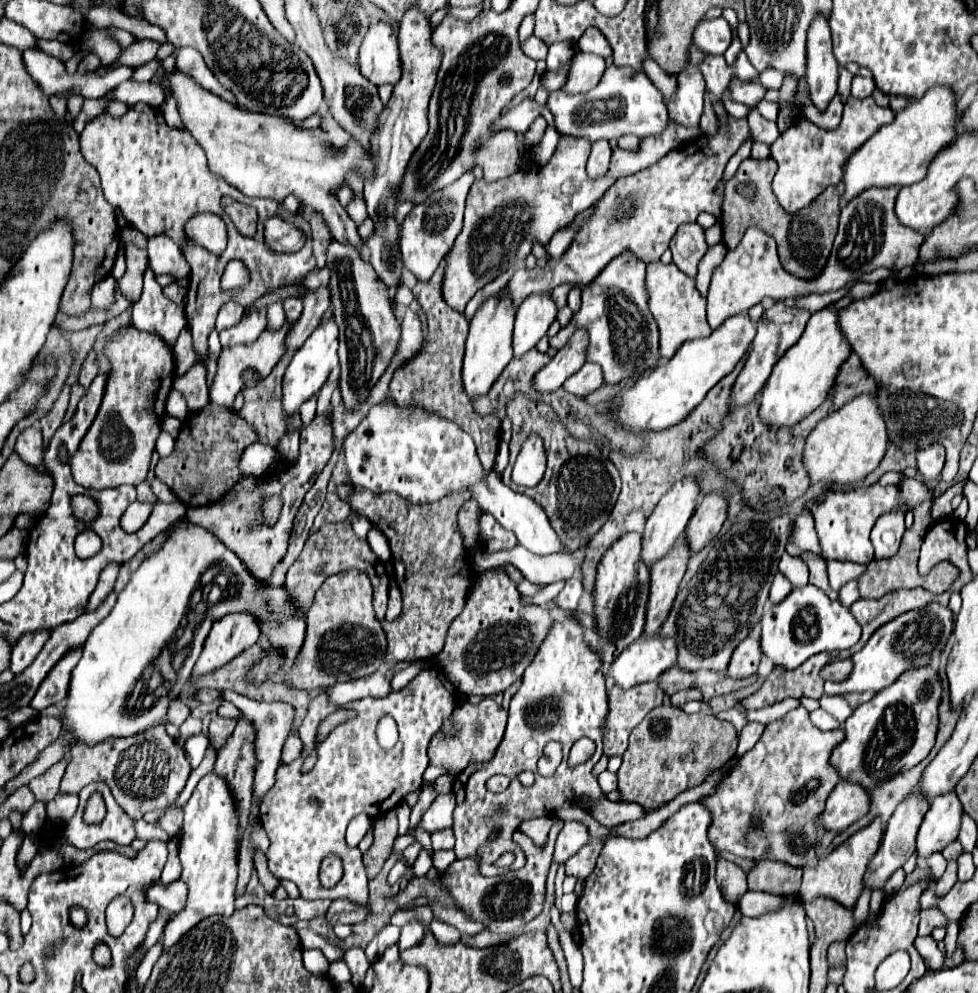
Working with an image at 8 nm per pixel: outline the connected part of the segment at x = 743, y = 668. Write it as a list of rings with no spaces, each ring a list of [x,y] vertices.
[[[753,637],[743,639],[737,645],[737,649],[733,651],[733,657],[727,665],[727,675],[733,679],[753,675],[759,667],[759,659],[761,659],[761,653],[757,647],[759,647],[759,641],[755,641]]]

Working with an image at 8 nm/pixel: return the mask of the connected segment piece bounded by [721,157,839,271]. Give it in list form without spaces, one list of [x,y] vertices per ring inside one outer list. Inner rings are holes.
[[[773,157],[767,159],[745,159],[741,161],[737,173],[727,181],[725,185],[725,199],[723,199],[723,213],[721,213],[721,223],[723,223],[723,243],[733,249],[741,241],[743,233],[749,227],[757,227],[765,231],[767,235],[775,237],[779,257],[785,269],[809,269],[809,271],[821,271],[825,267],[825,261],[831,253],[833,239],[837,235],[837,221],[839,221],[839,191],[835,187],[827,187],[817,199],[813,199],[805,209],[797,213],[785,213],[781,209],[773,189],[771,181],[777,171],[777,161]],[[741,181],[753,181],[757,185],[757,195],[755,201],[745,201],[739,199],[739,193],[735,191],[737,183]]]

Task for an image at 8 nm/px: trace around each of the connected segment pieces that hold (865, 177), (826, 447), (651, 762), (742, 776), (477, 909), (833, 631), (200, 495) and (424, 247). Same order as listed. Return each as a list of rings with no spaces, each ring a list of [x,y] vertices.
[[[947,87],[929,89],[921,99],[915,99],[903,111],[897,113],[895,121],[883,125],[869,141],[855,149],[843,165],[843,177],[839,187],[847,201],[871,187],[901,187],[917,183],[925,177],[929,161],[939,149],[943,149],[955,137],[955,121],[959,119],[957,103]]]
[[[863,395],[829,413],[817,423],[805,441],[803,465],[811,483],[859,483],[863,481],[883,459],[887,445],[885,421],[877,411],[877,403],[871,395]]]
[[[661,705],[653,709],[633,731],[629,739],[629,747],[623,753],[623,765],[617,771],[619,777],[619,789],[623,801],[639,801],[647,809],[657,809],[671,801],[677,793],[681,793],[687,787],[701,785],[705,781],[705,775],[713,769],[725,765],[729,757],[735,755],[737,749],[737,731],[729,721],[721,721],[715,715],[709,713],[695,713],[689,715],[677,707]]]
[[[803,707],[769,723],[757,745],[721,779],[715,793],[701,799],[713,817],[709,825],[711,845],[717,851],[729,851],[753,861],[771,859],[795,867],[815,865],[817,829],[813,819],[823,811],[833,785],[839,783],[837,771],[827,761],[831,749],[843,737],[841,729],[829,733],[817,729]]]
[[[555,823],[551,827],[547,843],[543,847],[537,847],[521,831],[513,833],[515,843],[519,843],[527,855],[527,863],[523,869],[507,871],[507,873],[497,875],[497,877],[483,877],[477,871],[475,859],[457,859],[441,873],[435,867],[431,867],[425,877],[429,881],[439,881],[443,885],[443,889],[447,889],[449,895],[453,897],[457,909],[461,909],[469,919],[483,923],[485,929],[489,929],[491,933],[517,931],[519,927],[527,925],[543,911],[547,873],[549,873],[549,865],[551,865],[551,857],[553,857],[553,845],[555,845],[555,839],[557,839],[557,833],[561,831],[561,827],[563,827],[563,823]]]
[[[807,583],[801,589],[793,589],[789,593],[789,597],[785,597],[779,605],[773,605],[769,611],[765,611],[763,617],[761,617],[761,627],[763,627],[763,633],[761,633],[761,649],[763,649],[763,653],[775,665],[785,667],[785,669],[795,669],[805,659],[809,659],[811,655],[821,653],[821,651],[843,651],[843,649],[849,649],[861,637],[861,627],[855,621],[855,617],[849,613],[849,607],[843,607],[839,601],[831,601],[819,587],[815,587],[811,583]]]
[[[209,403],[205,409],[199,409],[183,421],[181,433],[175,439],[173,453],[169,457],[159,459],[155,475],[169,489],[173,489],[173,493],[183,505],[211,505],[241,479],[241,473],[237,471],[237,461],[241,451],[253,441],[255,433],[235,411]]]
[[[467,171],[461,179],[457,179],[453,185],[433,191],[425,203],[415,205],[413,211],[405,217],[403,225],[401,225],[401,239],[399,239],[399,249],[403,255],[403,263],[405,267],[419,279],[419,281],[427,281],[439,261],[443,259],[445,251],[453,245],[455,237],[461,231],[461,221],[463,221],[463,211],[465,211],[465,199],[467,193],[473,185],[473,173]]]

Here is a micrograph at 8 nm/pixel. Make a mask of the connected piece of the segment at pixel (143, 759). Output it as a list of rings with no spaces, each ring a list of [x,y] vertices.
[[[161,725],[133,737],[109,739],[95,747],[77,745],[71,751],[73,757],[61,779],[59,793],[79,793],[85,785],[101,779],[111,789],[115,801],[133,819],[143,817],[143,813],[151,809],[165,809],[173,805],[191,775],[191,765],[183,745],[169,737]]]

